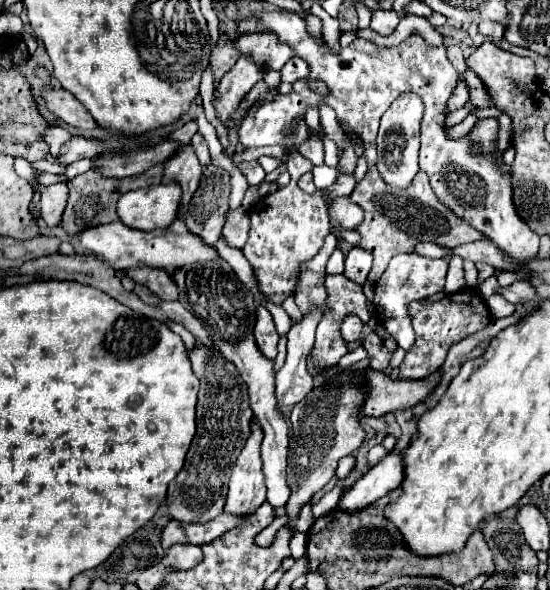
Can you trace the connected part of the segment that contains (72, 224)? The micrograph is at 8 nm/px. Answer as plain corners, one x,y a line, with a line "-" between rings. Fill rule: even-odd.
161,164
153,166
149,172
145,172
141,176
133,176
133,178
125,178
125,180
109,180
109,178
97,176
97,172
89,170
89,172
85,172
85,174
81,174
81,176
67,182
69,200
67,200
67,208
63,212
61,226
69,234
79,234
81,230
91,228
91,226
101,226
101,224
115,222
115,220
119,220
115,204
117,204
121,194
131,192
131,190
139,190
139,188
145,188
145,186
161,184
161,178
163,178
163,166

